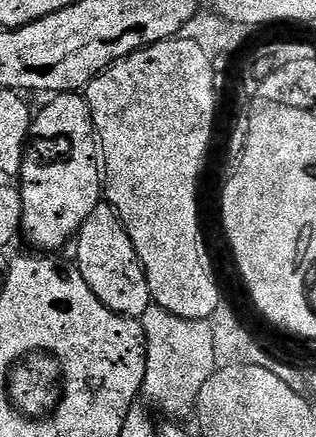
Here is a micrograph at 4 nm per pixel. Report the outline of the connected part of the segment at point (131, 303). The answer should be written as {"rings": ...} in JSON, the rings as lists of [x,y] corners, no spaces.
{"rings":[[[100,204],[84,220],[78,229],[78,271],[84,276],[88,288],[107,306],[113,314],[122,314],[125,318],[141,319],[142,314],[152,305],[150,289],[144,268],[136,256],[136,248],[118,219],[118,214],[109,204]]]}

